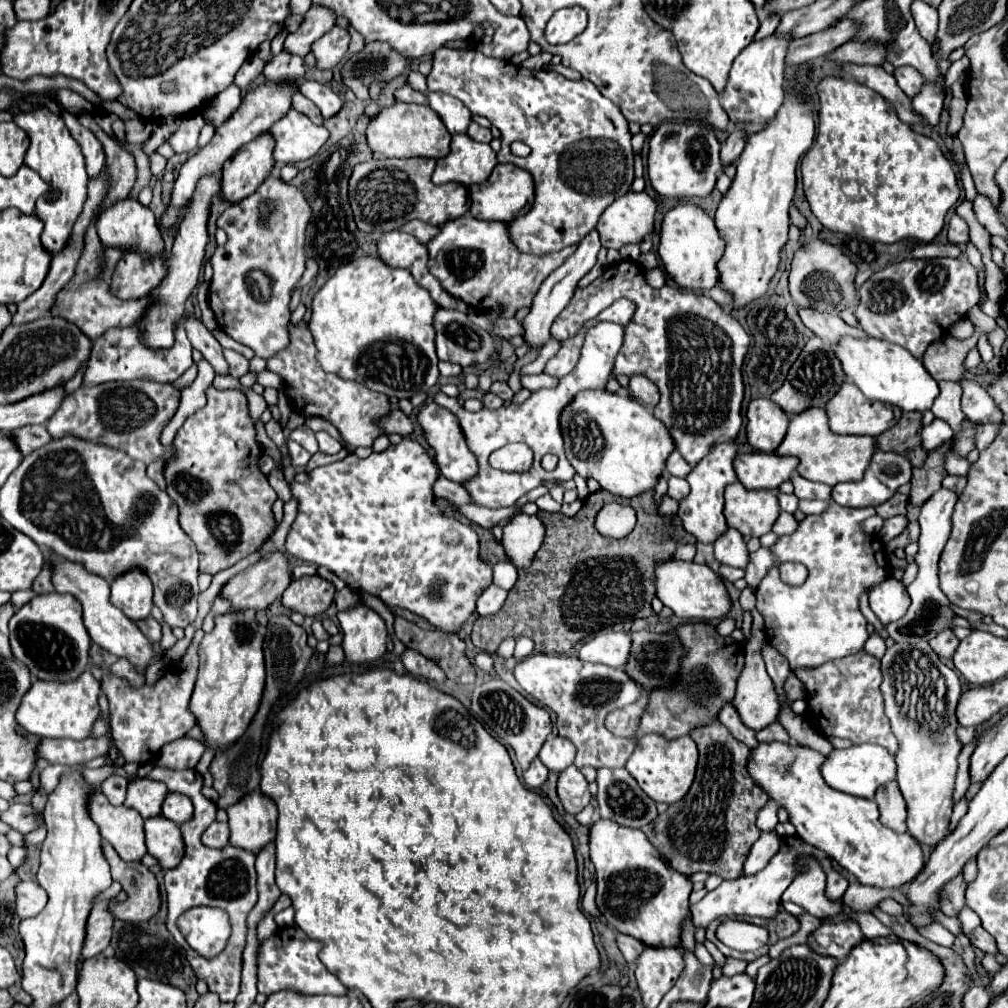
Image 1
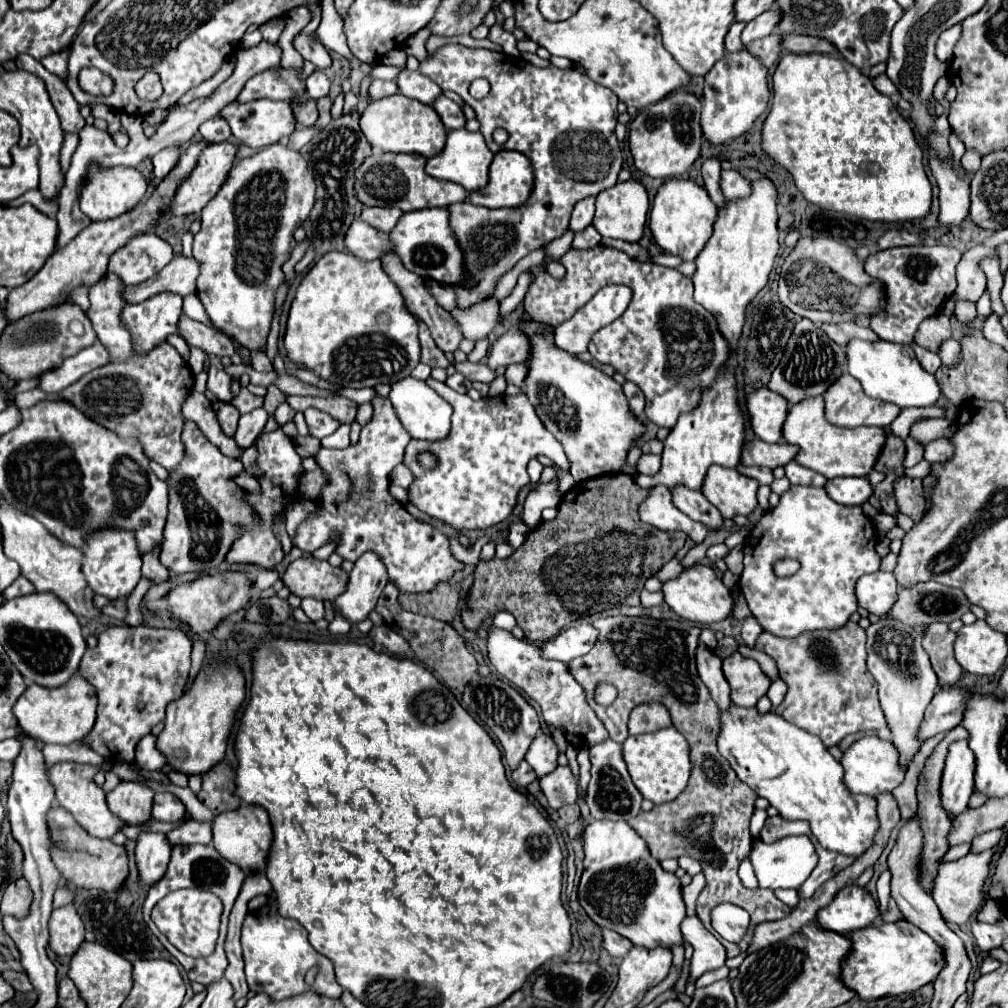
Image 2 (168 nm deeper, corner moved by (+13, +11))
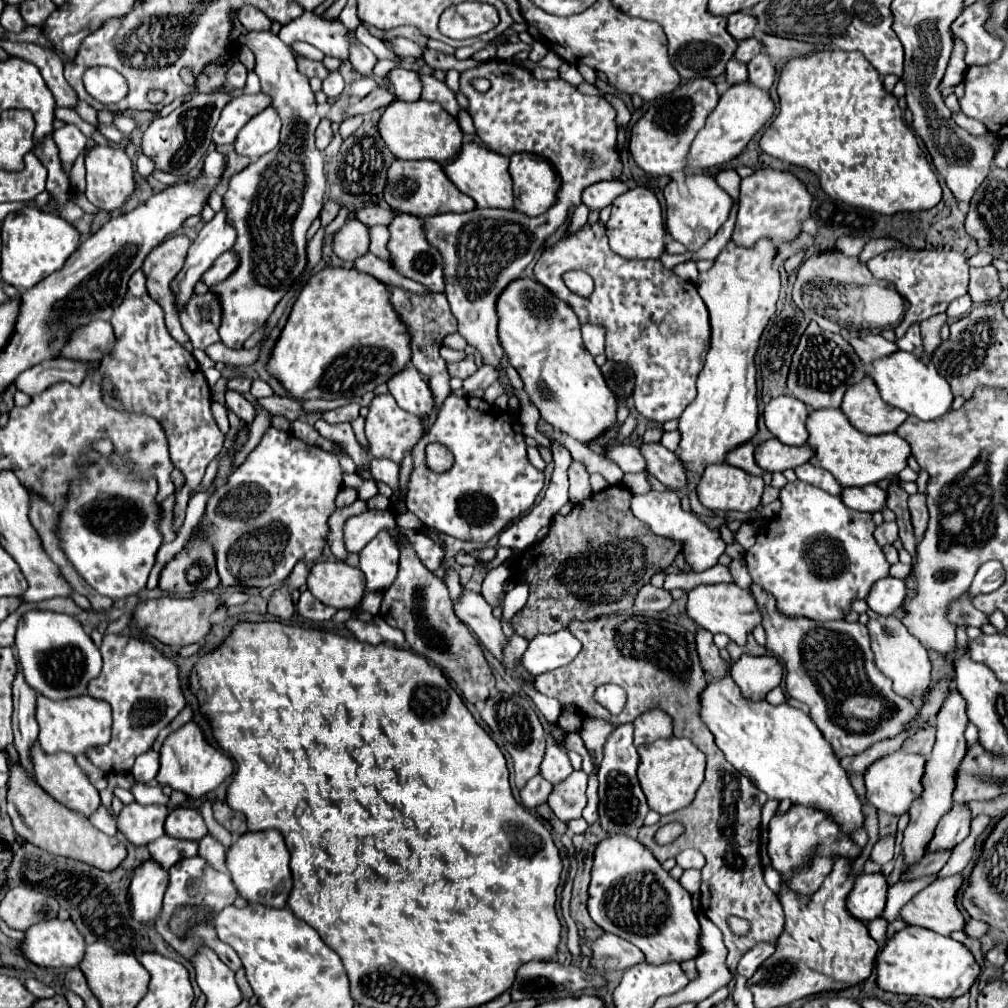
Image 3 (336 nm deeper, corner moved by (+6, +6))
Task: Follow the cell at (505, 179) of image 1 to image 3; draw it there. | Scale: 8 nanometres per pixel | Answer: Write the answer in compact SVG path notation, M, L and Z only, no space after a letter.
M515 153L511 155L509 173L513 179L513 195L515 195L513 209L515 211L525 213L525 215L541 215L555 203L555 193L559 189L559 177L551 169L551 163L547 159L531 155L531 153Z

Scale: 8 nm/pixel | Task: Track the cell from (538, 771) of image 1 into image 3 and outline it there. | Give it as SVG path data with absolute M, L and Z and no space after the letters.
M535 775L527 781L527 785L519 791L521 793L521 801L527 809L535 809L537 805L547 801L547 795L551 793L551 783L545 781L541 775Z

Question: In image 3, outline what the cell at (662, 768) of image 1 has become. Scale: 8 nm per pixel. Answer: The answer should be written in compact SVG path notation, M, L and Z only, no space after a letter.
M679 737L659 739L649 745L639 745L637 753L639 753L637 769L639 783L653 811L657 811L659 815L669 815L687 807L695 799L695 793L703 783L706 759L689 739Z

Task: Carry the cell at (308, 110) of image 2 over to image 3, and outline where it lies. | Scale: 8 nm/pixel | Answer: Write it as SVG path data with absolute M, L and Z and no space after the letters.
M321 119L321 123L317 125L317 131L315 131L317 147L323 151L329 145L331 137L333 137L333 133L331 133L331 121L329 119Z

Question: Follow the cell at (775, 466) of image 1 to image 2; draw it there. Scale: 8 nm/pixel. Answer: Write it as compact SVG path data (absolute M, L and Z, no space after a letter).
M750 440L744 444L742 450L742 464L746 466L766 466L766 468L776 468L776 466L784 466L788 462L794 460L794 456L798 454L800 448L792 446L792 444L768 444L764 440Z

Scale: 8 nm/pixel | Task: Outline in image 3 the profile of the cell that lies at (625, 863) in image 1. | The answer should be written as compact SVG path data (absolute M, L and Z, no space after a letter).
M629 835L605 837L595 847L587 909L603 931L637 945L645 953L645 961L653 965L667 961L681 963L695 959L699 953L699 921L691 905L691 895L661 867L649 849Z

